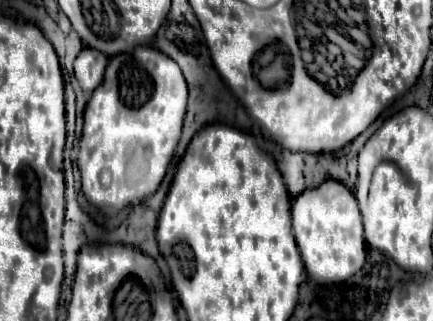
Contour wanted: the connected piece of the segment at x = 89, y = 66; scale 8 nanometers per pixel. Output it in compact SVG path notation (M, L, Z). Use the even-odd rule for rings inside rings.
M84 48L76 62L74 62L74 74L76 80L80 84L80 88L84 90L84 96L90 98L92 92L100 86L104 70L108 64L108 56L102 56L102 52L94 50L94 48Z

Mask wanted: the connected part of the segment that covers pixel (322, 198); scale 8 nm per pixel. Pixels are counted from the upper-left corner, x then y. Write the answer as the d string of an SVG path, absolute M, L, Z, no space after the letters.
M326 180L314 190L292 200L292 228L310 280L322 286L340 284L354 276L366 262L362 216L352 190L336 180Z

